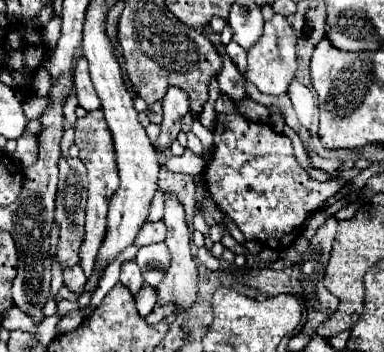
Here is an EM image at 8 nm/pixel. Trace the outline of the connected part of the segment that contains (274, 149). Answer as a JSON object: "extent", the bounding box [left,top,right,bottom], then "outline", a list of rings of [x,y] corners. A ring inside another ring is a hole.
{"extent":[202,93,340,252],"outline":[[[224,93],[219,95],[214,110],[217,114],[216,126],[214,126],[216,128],[214,152],[212,152],[212,158],[202,176],[206,190],[212,194],[216,206],[238,224],[238,228],[242,230],[246,240],[256,240],[276,252],[288,250],[292,246],[292,242],[300,236],[302,222],[310,214],[314,214],[318,208],[322,208],[324,202],[340,190],[338,180],[328,180],[328,182],[312,180],[306,174],[306,170],[302,170],[302,166],[296,162],[290,138],[274,132],[270,124],[246,120],[228,95]]]}

